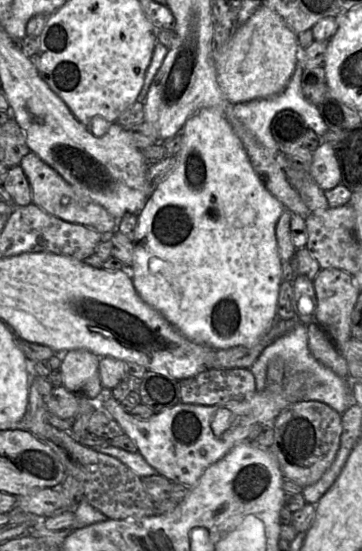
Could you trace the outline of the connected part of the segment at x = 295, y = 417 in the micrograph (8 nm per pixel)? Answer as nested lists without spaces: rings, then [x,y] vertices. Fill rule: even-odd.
[[[298,401],[285,409],[272,423],[274,439],[271,453],[276,458],[285,479],[307,487],[317,482],[335,460],[342,433],[341,415],[328,405],[318,401]]]

